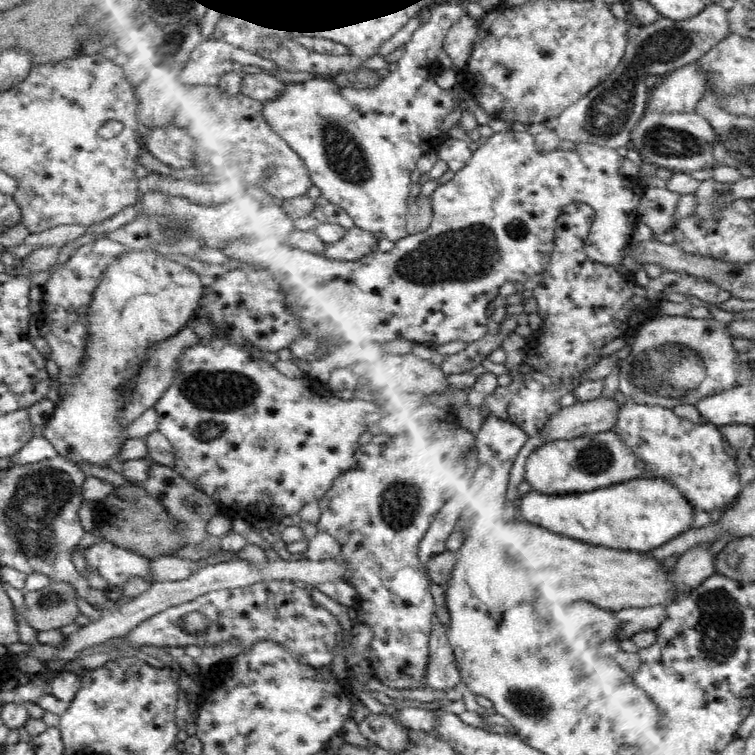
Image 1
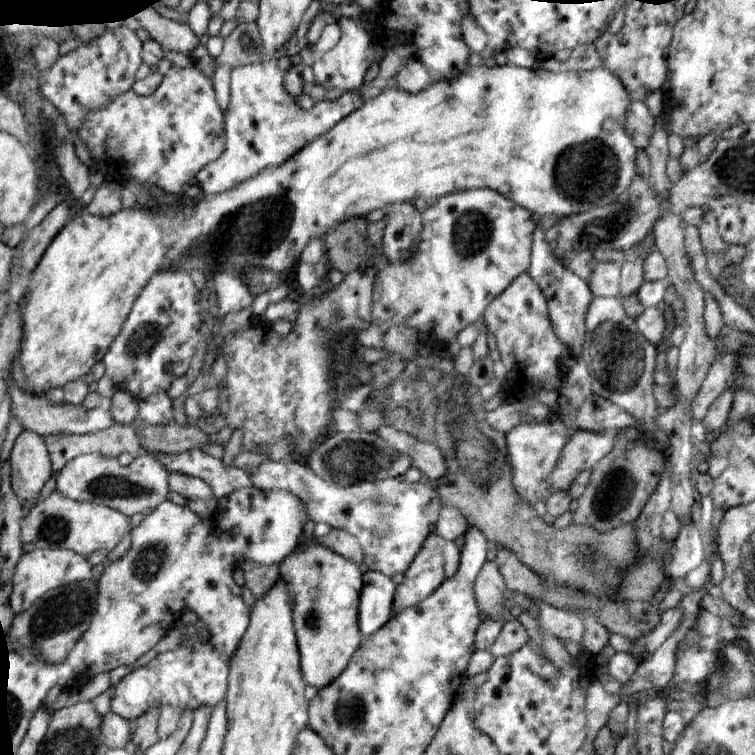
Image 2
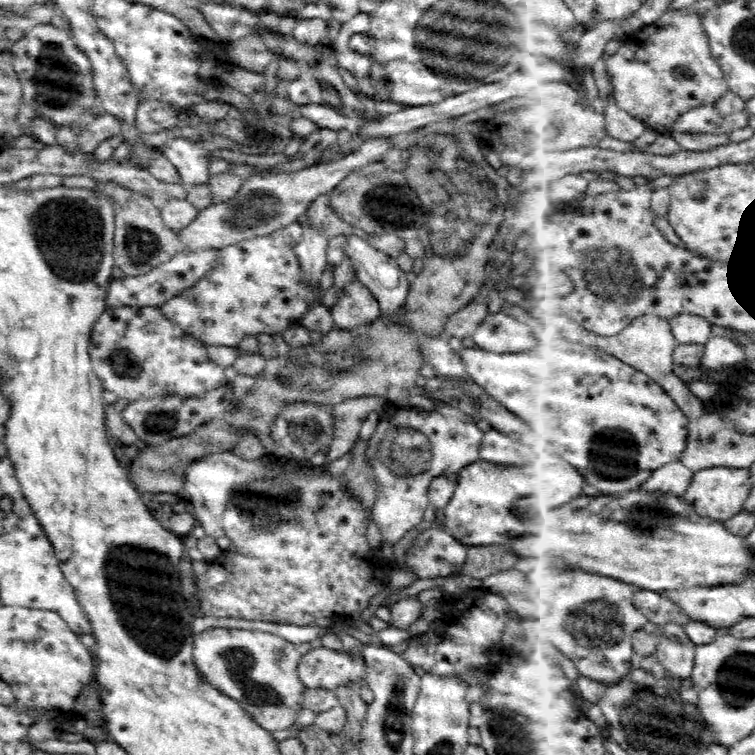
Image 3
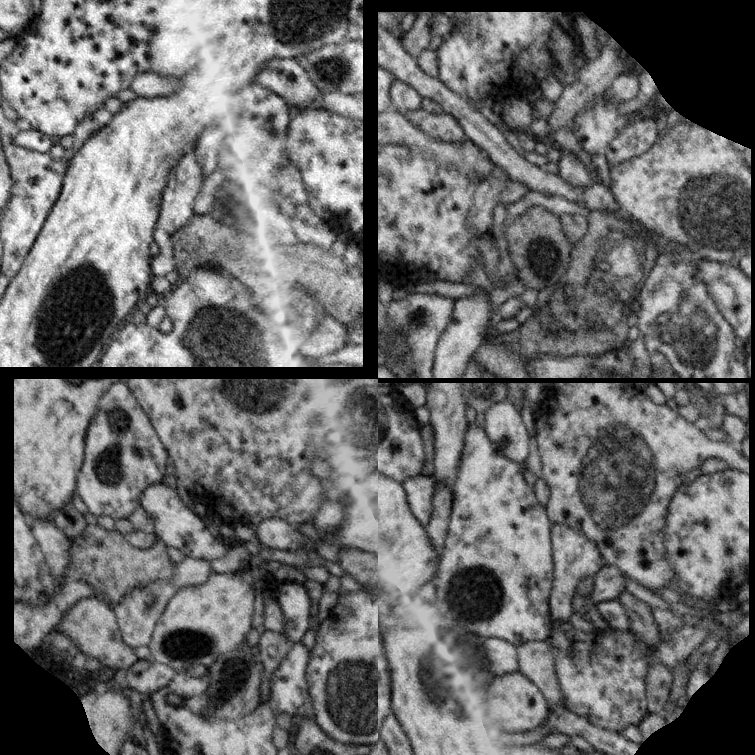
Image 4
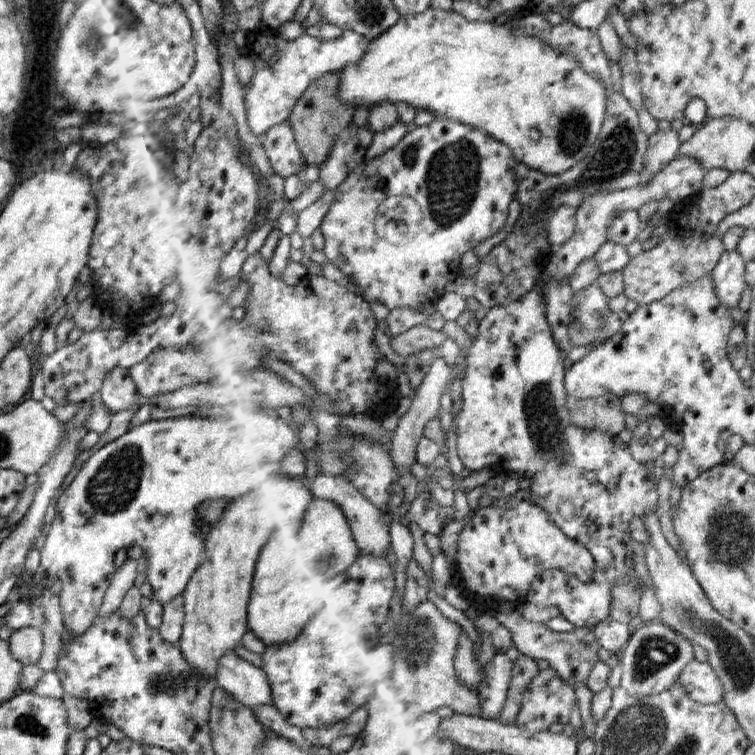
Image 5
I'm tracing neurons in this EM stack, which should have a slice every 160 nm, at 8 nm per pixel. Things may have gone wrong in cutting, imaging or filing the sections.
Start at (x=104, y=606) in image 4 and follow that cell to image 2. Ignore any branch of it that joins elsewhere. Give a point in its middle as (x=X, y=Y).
(x=31, y=467)

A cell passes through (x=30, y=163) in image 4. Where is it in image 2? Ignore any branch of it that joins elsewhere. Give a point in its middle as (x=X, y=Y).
(x=264, y=126)

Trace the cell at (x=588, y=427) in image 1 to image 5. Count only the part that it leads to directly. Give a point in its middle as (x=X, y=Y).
(x=371, y=526)

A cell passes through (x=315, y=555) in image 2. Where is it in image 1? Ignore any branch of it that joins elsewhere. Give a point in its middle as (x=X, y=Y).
(x=643, y=513)

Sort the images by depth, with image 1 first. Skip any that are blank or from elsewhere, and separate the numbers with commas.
1, 5, 2, 3, 4

